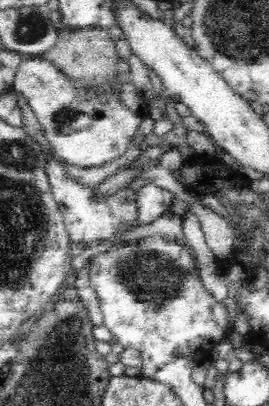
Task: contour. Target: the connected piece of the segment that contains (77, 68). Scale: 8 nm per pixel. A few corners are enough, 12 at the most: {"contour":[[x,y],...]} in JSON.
{"contour":[[99,25],[59,30],[44,55],[68,76],[114,80],[116,41]]}

